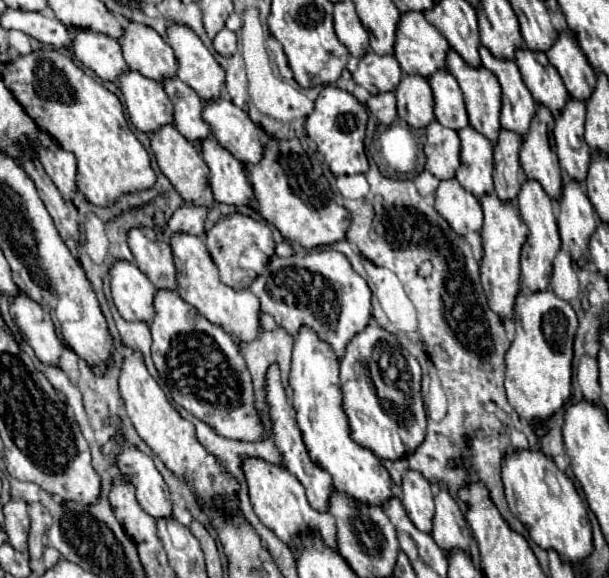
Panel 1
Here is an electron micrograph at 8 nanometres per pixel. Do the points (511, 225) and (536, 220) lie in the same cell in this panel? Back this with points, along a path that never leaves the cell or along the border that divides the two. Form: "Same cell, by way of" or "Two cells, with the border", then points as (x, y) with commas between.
Two cells, with the border (515, 202), (521, 218), (528, 228), (528, 236), (520, 253), (522, 286)

